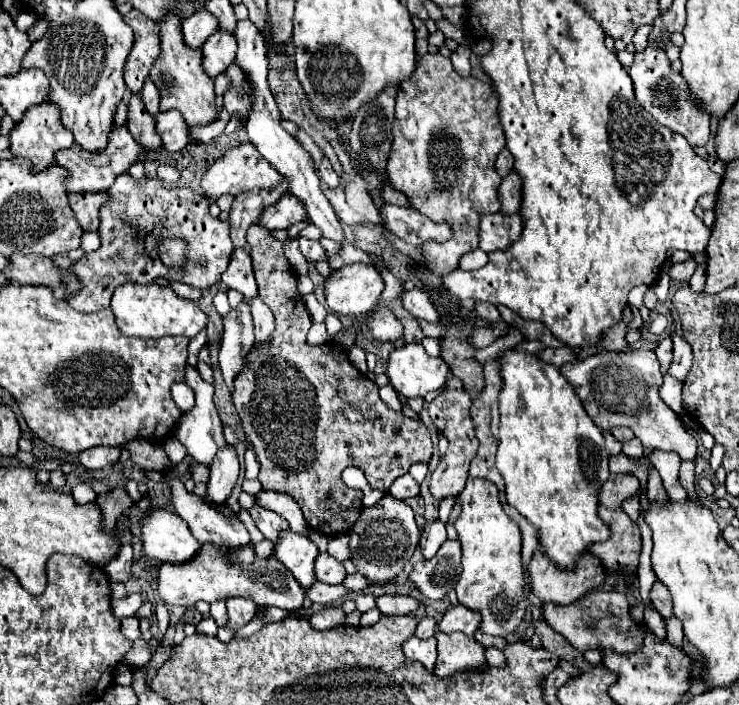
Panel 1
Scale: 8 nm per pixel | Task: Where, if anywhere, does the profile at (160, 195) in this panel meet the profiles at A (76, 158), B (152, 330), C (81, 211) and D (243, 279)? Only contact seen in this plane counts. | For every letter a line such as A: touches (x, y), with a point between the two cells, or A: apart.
A: touches (115, 179)
B: touches (124, 284)
C: touches (100, 210)
D: touches (227, 265)

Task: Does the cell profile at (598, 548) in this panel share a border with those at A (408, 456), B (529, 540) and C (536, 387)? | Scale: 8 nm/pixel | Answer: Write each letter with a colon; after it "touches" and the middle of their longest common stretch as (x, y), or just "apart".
A: apart
B: apart
C: touches (605, 524)

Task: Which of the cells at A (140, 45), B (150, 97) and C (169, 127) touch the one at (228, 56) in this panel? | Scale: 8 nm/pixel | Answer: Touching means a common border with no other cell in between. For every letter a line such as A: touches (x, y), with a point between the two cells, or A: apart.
A: apart
B: apart
C: apart

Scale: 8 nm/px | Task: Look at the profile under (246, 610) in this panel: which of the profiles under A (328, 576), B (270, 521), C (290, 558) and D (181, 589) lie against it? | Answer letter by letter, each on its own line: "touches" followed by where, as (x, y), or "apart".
A: apart
B: apart
C: apart
D: touches (245, 598)

